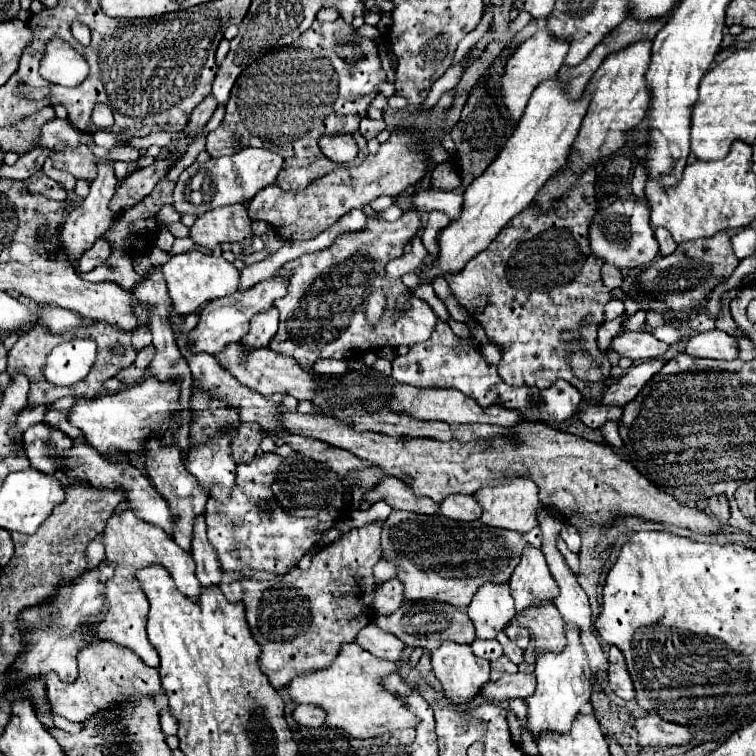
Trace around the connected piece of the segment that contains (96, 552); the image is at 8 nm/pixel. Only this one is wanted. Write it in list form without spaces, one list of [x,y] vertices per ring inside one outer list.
[[[94,540],[88,544],[88,568],[98,566],[104,560],[104,548],[102,548],[102,540]]]

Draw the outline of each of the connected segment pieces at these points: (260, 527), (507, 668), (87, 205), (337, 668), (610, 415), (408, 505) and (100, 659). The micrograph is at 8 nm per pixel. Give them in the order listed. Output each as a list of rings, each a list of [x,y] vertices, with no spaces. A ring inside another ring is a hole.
[[[264,452],[262,456],[256,456],[250,464],[240,464],[236,468],[234,488],[214,488],[208,500],[208,540],[218,552],[222,570],[236,572],[238,578],[252,578],[252,574],[258,570],[266,570],[272,574],[290,572],[290,568],[296,568],[302,556],[316,546],[320,534],[332,528],[336,520],[344,518],[346,510],[342,500],[342,488],[336,490],[332,506],[318,512],[314,518],[296,518],[286,514],[272,496],[270,488],[280,464],[280,456]]]
[[[502,656],[502,658],[494,660],[494,662],[490,662],[490,666],[492,666],[490,680],[498,680],[502,674],[514,674],[514,672],[518,672],[518,666],[514,662],[510,662],[508,656]]]
[[[104,160],[104,164],[98,166],[98,178],[90,184],[90,194],[84,198],[84,202],[82,202],[80,206],[76,206],[76,208],[68,214],[68,218],[66,218],[66,222],[64,222],[64,226],[62,226],[62,234],[60,234],[62,248],[64,248],[64,252],[68,254],[68,260],[70,260],[70,264],[72,264],[74,268],[78,268],[80,256],[82,256],[86,250],[90,250],[90,248],[94,246],[94,242],[96,242],[106,230],[110,230],[110,226],[112,226],[112,222],[114,222],[114,212],[110,212],[110,208],[108,208],[108,202],[110,202],[110,198],[114,196],[116,186],[118,186],[118,180],[116,180],[116,176],[114,176],[112,166],[114,166],[114,162],[110,162],[110,160]]]
[[[356,642],[344,644],[330,668],[304,674],[292,680],[288,692],[296,704],[318,704],[326,710],[326,724],[346,730],[354,738],[376,738],[388,730],[414,728],[418,716],[414,716],[400,694],[392,694],[382,686],[382,678],[388,674],[400,674],[398,666],[390,660],[382,660],[360,648]]]
[[[594,404],[594,406],[584,406],[578,416],[580,416],[580,420],[582,420],[588,428],[600,428],[600,426],[604,426],[608,420],[618,422],[620,416],[622,416],[622,408],[618,408],[618,406]]]
[[[384,474],[382,484],[378,484],[366,498],[360,510],[366,510],[370,504],[384,500],[388,502],[394,510],[408,510],[414,514],[438,514],[438,504],[426,496],[414,496],[412,488],[404,484],[402,480]]]
[[[100,640],[92,646],[86,646],[78,654],[78,678],[72,684],[64,684],[56,674],[46,676],[48,700],[52,704],[52,712],[64,716],[70,722],[86,722],[86,718],[94,716],[94,712],[102,712],[102,708],[114,708],[114,704],[126,704],[130,696],[150,696],[156,698],[160,694],[160,676],[156,668],[148,668],[138,654],[122,648],[120,644]]]

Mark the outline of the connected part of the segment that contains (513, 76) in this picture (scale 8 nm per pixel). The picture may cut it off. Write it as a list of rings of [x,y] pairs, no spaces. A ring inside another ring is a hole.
[[[546,28],[538,30],[530,40],[522,42],[516,52],[510,56],[510,60],[506,62],[504,74],[502,74],[502,84],[500,84],[500,92],[504,98],[504,106],[510,112],[510,118],[514,122],[518,122],[524,114],[524,108],[534,92],[534,86],[538,86],[542,80],[548,80],[550,76],[556,76],[556,72],[560,70],[560,66],[564,64],[564,56],[568,52],[568,42],[562,40],[554,40]]]

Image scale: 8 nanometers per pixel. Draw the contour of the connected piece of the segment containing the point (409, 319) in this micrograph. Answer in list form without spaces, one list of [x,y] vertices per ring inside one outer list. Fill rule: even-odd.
[[[416,210],[404,212],[396,222],[368,218],[364,230],[344,232],[330,248],[286,262],[280,272],[290,272],[288,294],[274,302],[280,312],[280,328],[270,340],[270,348],[296,358],[302,368],[310,370],[318,358],[346,360],[382,344],[414,346],[426,342],[438,320],[432,308],[420,298],[410,298],[410,308],[398,312],[396,298],[406,292],[406,286],[402,280],[386,280],[384,268],[372,268],[386,266],[390,260],[400,258],[404,246],[420,228],[422,218]],[[356,266],[364,266],[364,270],[354,270]],[[374,290],[384,290],[386,294],[386,310],[378,324],[366,320],[366,302]]]

